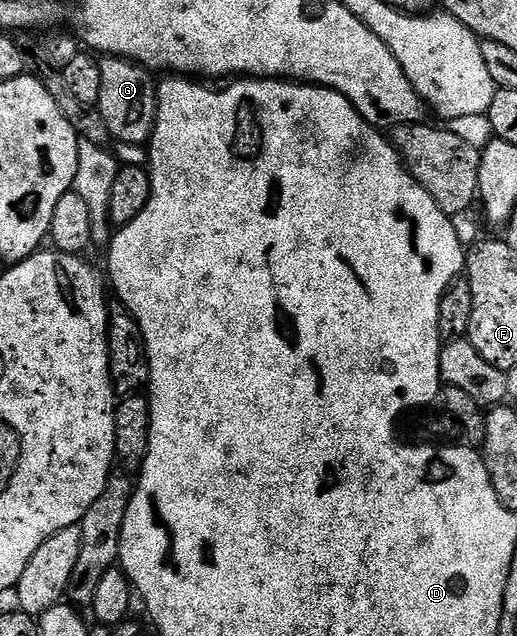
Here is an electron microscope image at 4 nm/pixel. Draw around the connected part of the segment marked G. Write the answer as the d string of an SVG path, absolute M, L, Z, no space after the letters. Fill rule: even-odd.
M118 57L100 58L99 68L101 69L101 97L97 108L105 119L110 138L115 141L120 139L123 143L146 144L155 128L157 105L159 104L159 89L156 76L139 63L132 63L129 59L120 59Z

